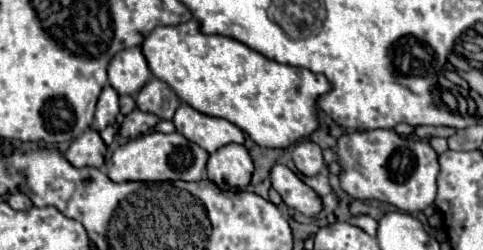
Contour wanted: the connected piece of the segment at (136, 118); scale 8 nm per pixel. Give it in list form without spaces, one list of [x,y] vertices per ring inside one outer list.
[[[134,109],[132,113],[128,113],[124,117],[124,125],[120,127],[120,135],[122,137],[138,137],[148,133],[150,129],[154,129],[160,123],[160,117],[152,115],[152,113],[144,113],[140,109]]]

